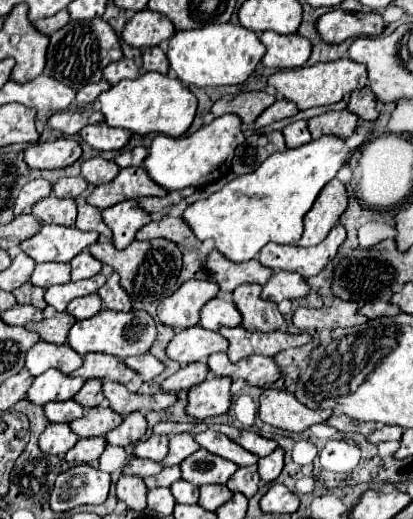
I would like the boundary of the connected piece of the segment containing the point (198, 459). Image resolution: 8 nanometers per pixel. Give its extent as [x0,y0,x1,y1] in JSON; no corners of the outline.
[180,449,238,487]

